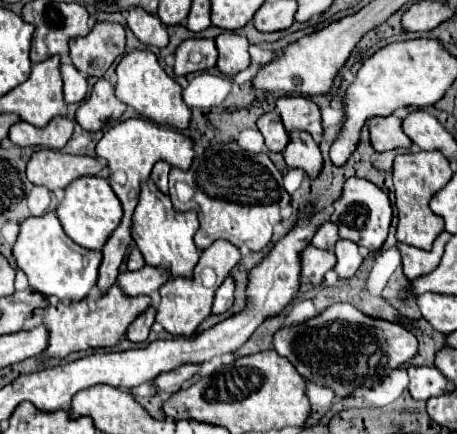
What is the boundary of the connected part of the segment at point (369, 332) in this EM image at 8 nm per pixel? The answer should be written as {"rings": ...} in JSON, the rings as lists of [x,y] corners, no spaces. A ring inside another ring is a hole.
{"rings":[[[333,304],[309,322],[281,328],[273,346],[303,378],[329,386],[337,396],[349,396],[357,386],[371,388],[389,370],[409,362],[417,352],[417,338],[401,324],[369,318],[351,304]]]}

